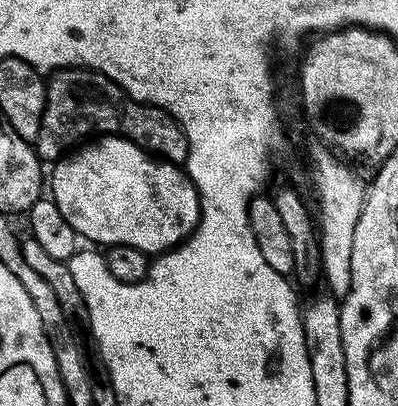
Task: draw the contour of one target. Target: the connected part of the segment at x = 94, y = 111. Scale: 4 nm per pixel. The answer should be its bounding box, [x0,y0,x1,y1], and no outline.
[34,68,188,165]

